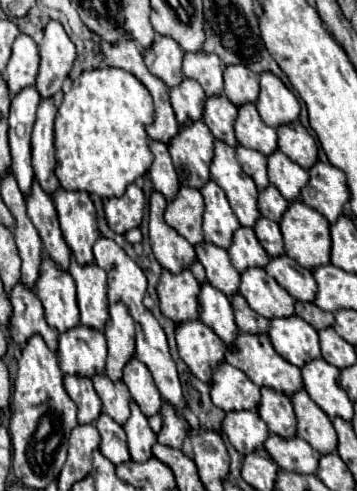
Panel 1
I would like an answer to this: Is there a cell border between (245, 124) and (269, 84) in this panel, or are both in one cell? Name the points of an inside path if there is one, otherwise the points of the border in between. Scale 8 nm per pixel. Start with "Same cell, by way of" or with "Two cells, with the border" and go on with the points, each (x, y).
Two cells, with the border (256, 105), (256, 108), (260, 113), (260, 118), (262, 118), (264, 124), (266, 124), (266, 126), (270, 126), (270, 128), (277, 129)

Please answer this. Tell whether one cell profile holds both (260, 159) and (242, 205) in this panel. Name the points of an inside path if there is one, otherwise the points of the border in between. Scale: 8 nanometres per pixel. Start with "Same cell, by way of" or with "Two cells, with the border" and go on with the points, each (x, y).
Two cells, with the border (235, 149), (236, 158), (242, 170), (254, 180), (259, 192)

